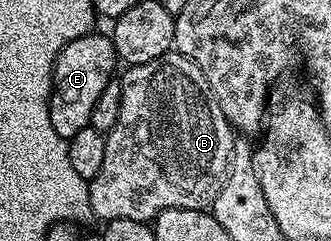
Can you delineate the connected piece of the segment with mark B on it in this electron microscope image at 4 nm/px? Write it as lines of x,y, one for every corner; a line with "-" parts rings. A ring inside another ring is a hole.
170,53
155,61
134,63
126,71
129,72
120,76
119,121
115,121
113,128
106,134
107,153
103,156
103,165
99,168
99,173
95,173
95,177
88,180
91,209
94,216
98,220
101,218
101,221
127,218
132,221
149,223
156,219
159,213
163,213
163,209
195,209
200,211
208,208
215,201
219,189
223,189
225,179
229,175
229,161
233,157
235,132
229,126
227,117
223,117
223,109
219,109
219,101
215,101
215,93
211,93
211,85
207,85
207,77
203,77
203,69
199,69
199,65
195,65
195,61
191,61
187,57

